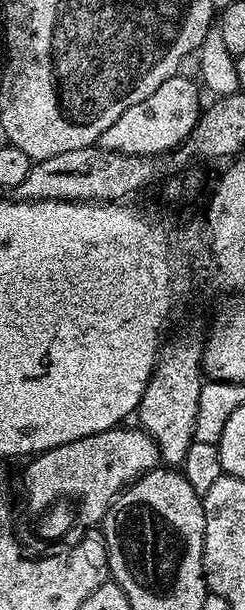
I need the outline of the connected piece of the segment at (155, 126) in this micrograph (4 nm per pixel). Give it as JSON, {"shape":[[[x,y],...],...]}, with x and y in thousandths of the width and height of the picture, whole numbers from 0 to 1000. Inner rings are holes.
{"shape":[[[751,121],[694,125],[592,167],[559,167],[559,174],[527,174],[429,220],[412,220],[400,241],[461,246],[494,252],[567,252],[576,256],[661,256],[706,243],[727,243],[812,198],[820,169],[812,170],[816,139]]]}

